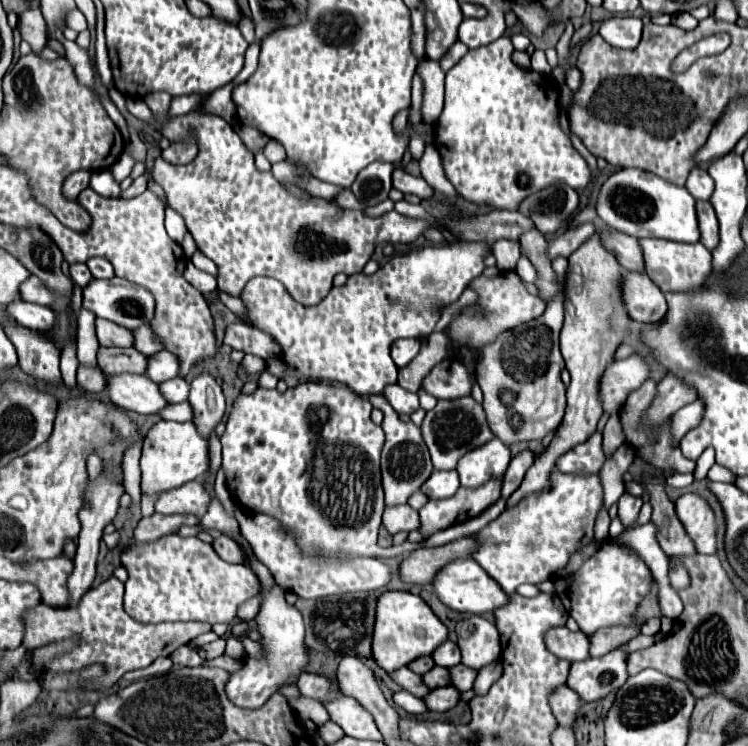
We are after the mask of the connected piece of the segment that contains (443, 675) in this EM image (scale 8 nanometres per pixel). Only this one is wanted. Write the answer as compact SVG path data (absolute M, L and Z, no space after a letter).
M435 666L435 668L431 668L427 674L423 674L421 676L423 678L423 684L427 686L427 688L439 688L439 686L447 686L447 668L439 668L439 666Z

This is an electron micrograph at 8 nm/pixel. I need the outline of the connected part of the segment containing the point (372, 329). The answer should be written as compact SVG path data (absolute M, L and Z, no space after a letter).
M457 238L445 246L427 246L407 256L395 256L375 274L353 274L343 286L333 286L331 292L315 306L303 306L291 296L283 284L273 278L253 278L243 288L241 300L247 310L247 324L253 324L261 332L267 332L279 346L285 362L285 384L295 388L309 380L337 380L351 386L353 392L361 396L381 394L385 386L397 382L397 366L389 356L389 348L397 338L427 338L441 314L441 308L455 302L467 284L485 270L485 258L491 254L491 244L487 242L469 242Z

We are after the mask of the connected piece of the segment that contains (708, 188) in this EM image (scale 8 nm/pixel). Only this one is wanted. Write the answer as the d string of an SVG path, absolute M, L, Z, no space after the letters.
M693 168L689 178L687 178L687 182L685 182L685 188L691 192L691 196L695 200L709 200L715 186L713 186L713 180L711 180L707 170Z

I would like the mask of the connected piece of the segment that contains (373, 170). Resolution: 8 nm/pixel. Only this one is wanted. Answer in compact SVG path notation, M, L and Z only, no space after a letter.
M373 162L367 168L363 168L363 172L359 172L351 192L365 208L377 206L379 202L387 200L387 194L391 190L391 172L393 172L391 164Z

